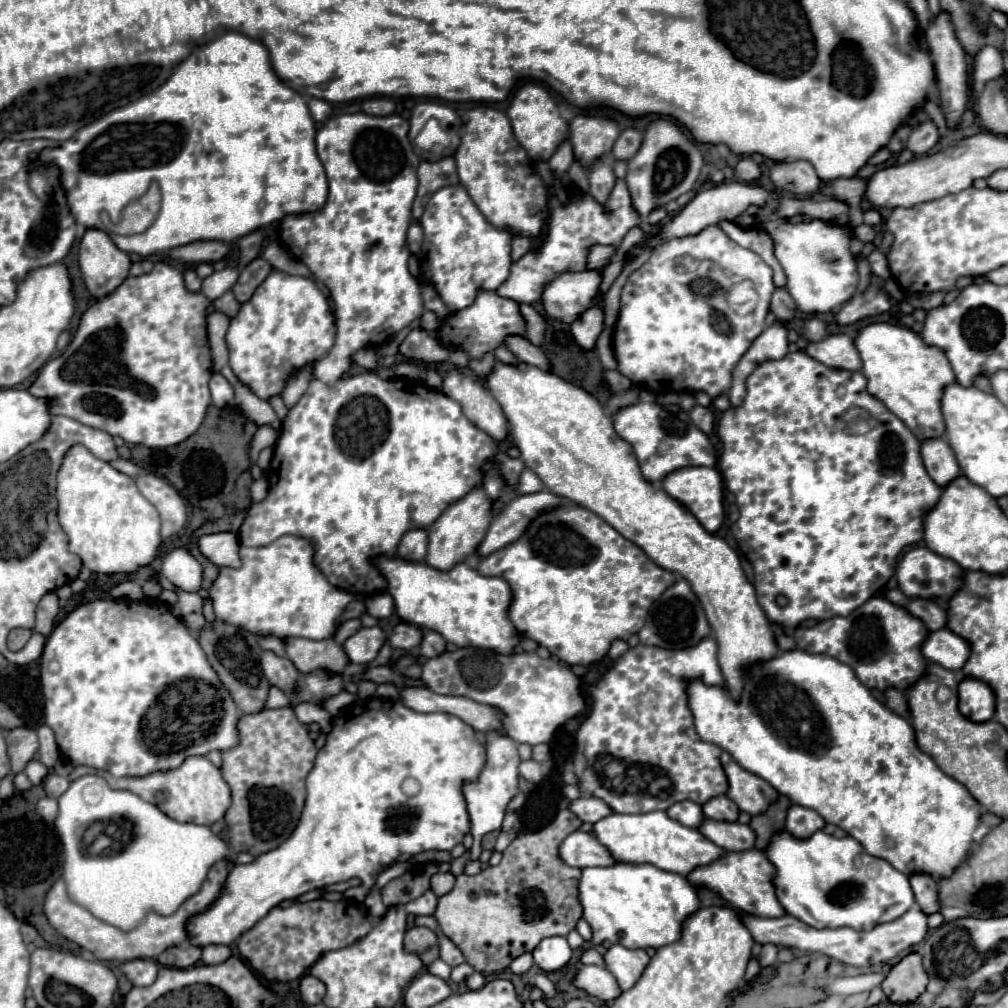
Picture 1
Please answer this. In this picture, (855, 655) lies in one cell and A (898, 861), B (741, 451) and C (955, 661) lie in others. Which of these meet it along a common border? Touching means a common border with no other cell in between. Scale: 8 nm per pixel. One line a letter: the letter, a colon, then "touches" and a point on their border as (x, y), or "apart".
A: touches (841, 663)
B: touches (851, 610)
C: touches (919, 648)

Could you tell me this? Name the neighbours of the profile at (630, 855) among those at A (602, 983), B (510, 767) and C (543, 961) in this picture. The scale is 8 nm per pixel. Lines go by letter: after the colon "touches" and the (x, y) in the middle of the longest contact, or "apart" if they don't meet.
A: apart
B: apart
C: apart

